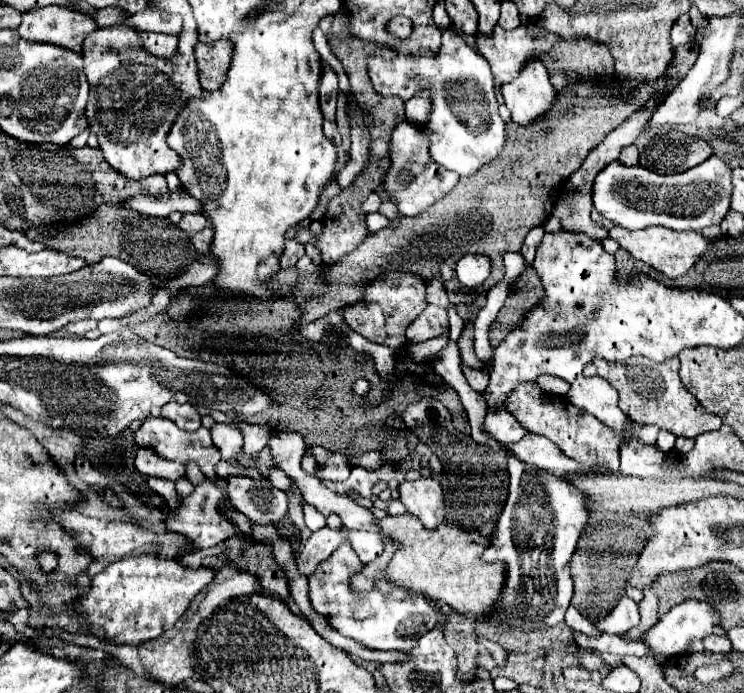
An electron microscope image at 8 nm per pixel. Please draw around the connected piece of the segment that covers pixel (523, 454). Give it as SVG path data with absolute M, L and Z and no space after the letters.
M528 432L520 442L504 444L504 448L532 468L556 470L558 474L570 474L570 472L574 474L574 472L588 470L586 466L578 464L576 460L570 460L568 456L564 456L554 442L550 442L550 440L546 440L544 436L538 436L538 434Z

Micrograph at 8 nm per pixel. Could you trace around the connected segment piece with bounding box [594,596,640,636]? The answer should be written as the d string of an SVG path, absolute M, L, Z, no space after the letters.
M622 596L616 608L602 620L598 620L594 626L604 634L618 634L624 636L630 628L636 627L640 622L638 605L628 596Z

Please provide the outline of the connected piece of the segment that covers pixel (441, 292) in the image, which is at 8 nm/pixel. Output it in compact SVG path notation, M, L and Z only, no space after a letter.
M432 278L432 280L426 282L426 302L438 304L442 308L450 306L450 300L448 300L448 294L446 294L442 278Z

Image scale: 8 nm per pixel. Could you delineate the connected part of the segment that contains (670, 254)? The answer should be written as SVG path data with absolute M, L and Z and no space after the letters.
M614 226L608 232L614 240L620 242L620 246L624 250L628 250L636 260L656 268L658 272L666 274L668 278L678 278L684 276L694 264L696 260L700 260L700 256L708 250L710 242L698 234L698 232L674 232L670 228L662 228L662 226L650 226L650 228L642 228L642 230L626 230L622 226Z

